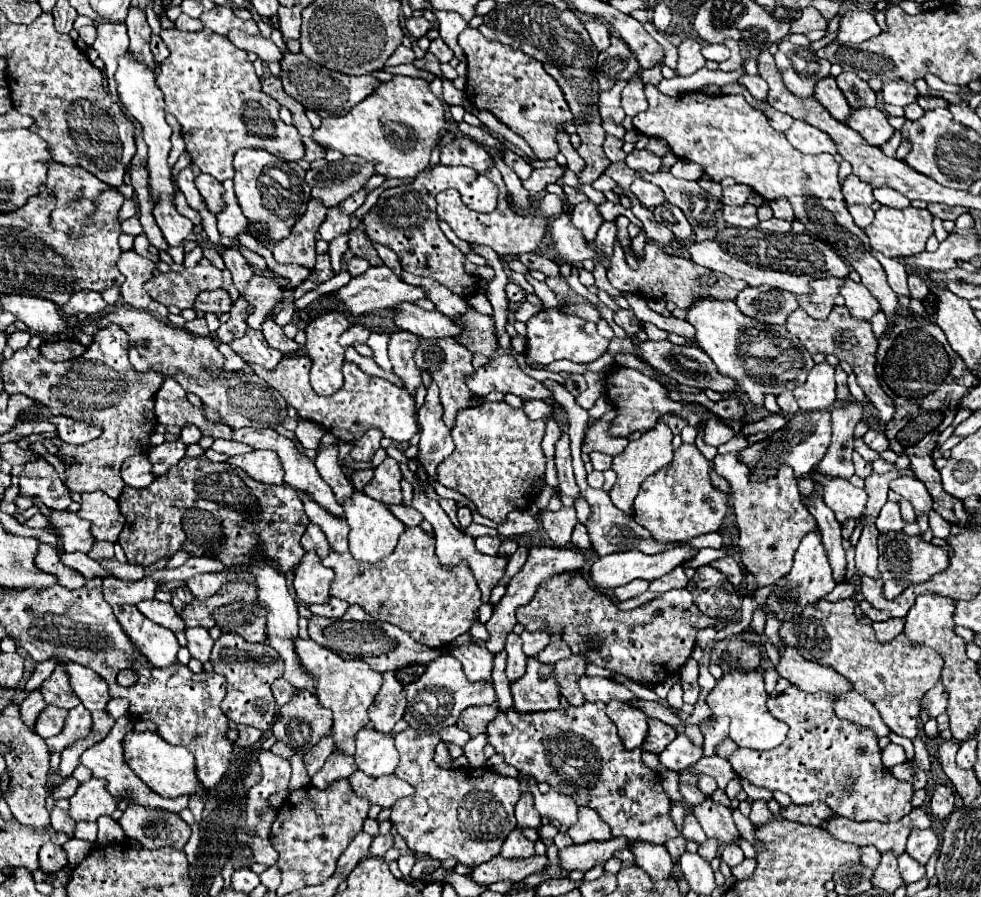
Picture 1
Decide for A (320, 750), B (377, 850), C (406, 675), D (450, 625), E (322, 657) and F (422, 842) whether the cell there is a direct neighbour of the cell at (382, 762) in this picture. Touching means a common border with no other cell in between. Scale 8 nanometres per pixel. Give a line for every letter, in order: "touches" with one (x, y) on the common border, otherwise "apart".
A: apart
B: apart
C: apart
D: apart
E: touches (354, 741)
F: touches (398, 754)

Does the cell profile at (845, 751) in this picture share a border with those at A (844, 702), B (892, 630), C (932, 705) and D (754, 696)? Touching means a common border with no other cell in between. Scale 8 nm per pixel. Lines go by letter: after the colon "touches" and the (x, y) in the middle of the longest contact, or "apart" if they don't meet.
A: touches (852, 721)
B: apart
C: apart
D: touches (775, 718)

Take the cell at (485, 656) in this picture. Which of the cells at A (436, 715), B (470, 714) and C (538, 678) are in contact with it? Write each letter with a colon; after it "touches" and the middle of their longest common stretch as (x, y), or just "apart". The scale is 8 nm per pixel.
A: touches (465, 673)
B: apart
C: apart

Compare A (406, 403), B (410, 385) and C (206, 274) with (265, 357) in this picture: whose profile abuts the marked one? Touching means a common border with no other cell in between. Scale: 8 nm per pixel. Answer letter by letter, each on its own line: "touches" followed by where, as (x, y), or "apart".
A: touches (266, 368)
B: apart
C: apart

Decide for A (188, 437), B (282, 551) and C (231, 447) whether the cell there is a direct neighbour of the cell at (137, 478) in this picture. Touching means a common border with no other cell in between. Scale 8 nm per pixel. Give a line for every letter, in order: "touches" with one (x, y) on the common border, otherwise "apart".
A: apart
B: touches (140, 488)
C: apart

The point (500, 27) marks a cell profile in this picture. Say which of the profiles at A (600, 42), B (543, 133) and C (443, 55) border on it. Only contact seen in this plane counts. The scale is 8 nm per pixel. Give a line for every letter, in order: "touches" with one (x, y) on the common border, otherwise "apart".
A: touches (589, 36)
B: touches (537, 60)
C: apart

